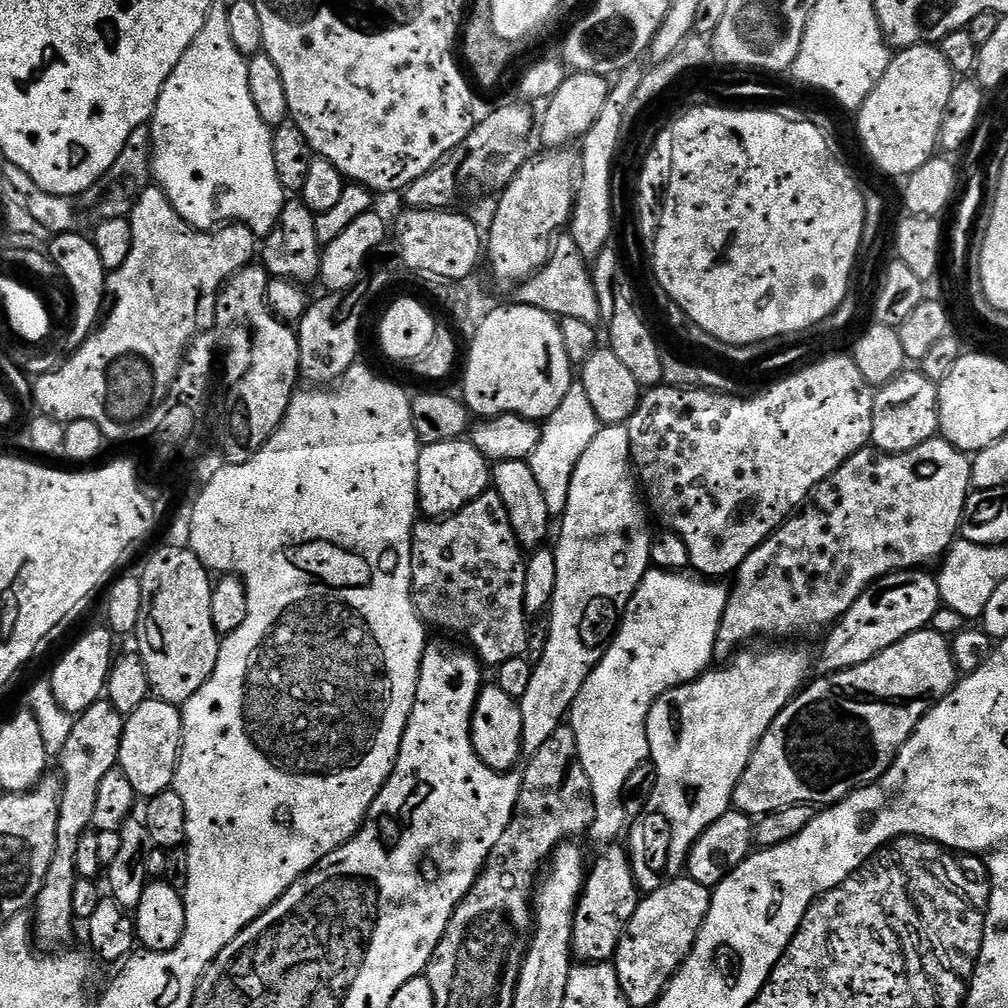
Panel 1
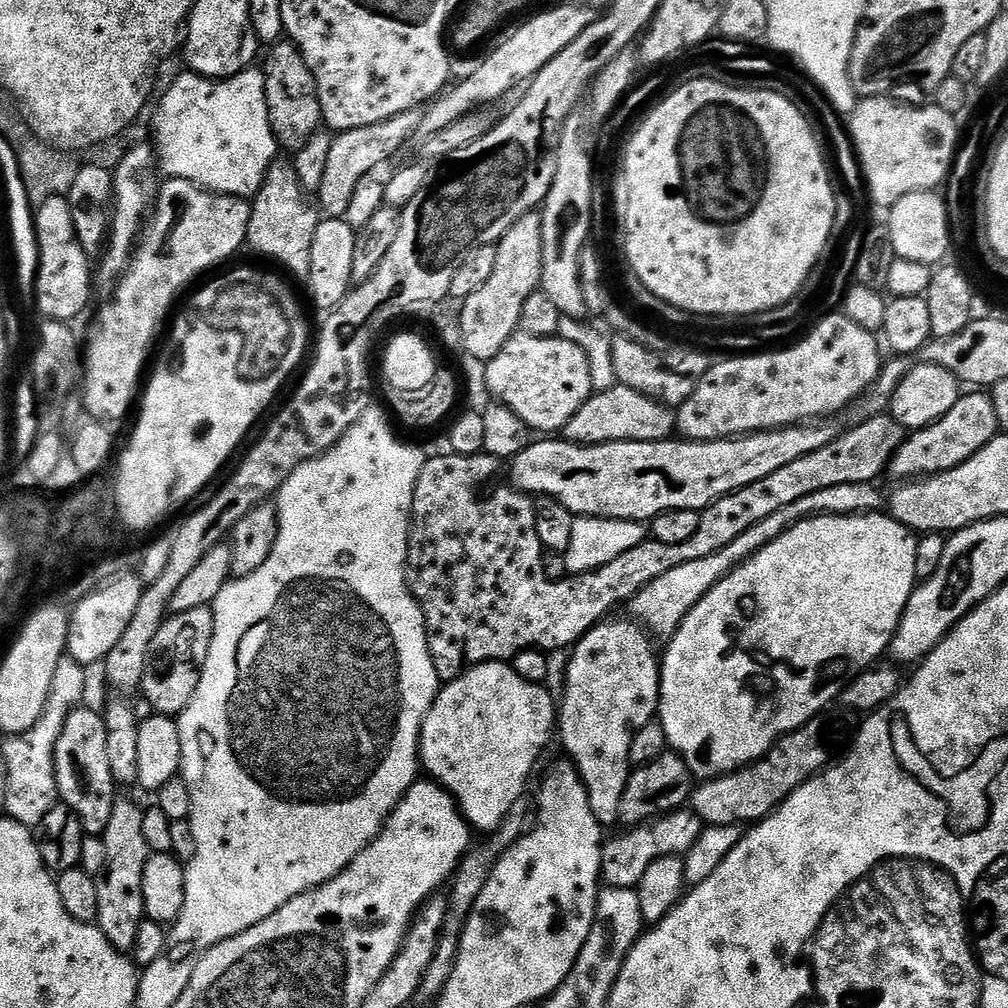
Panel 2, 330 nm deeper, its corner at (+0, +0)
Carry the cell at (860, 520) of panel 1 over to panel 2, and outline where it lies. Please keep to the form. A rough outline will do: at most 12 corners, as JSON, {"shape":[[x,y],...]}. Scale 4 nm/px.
{"shape":[[961,395],[893,454],[907,482],[966,462],[1001,431],[991,395]]}

